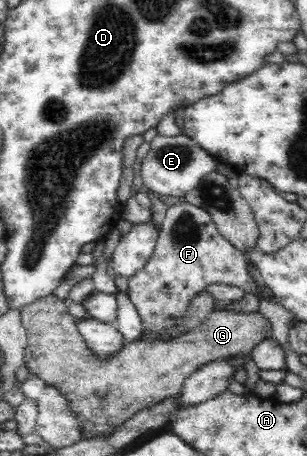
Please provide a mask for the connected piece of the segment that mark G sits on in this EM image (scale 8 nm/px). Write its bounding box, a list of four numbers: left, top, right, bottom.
[20,294,271,440]

